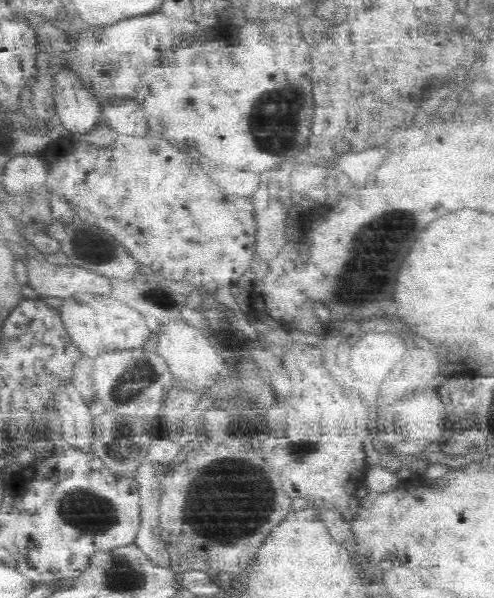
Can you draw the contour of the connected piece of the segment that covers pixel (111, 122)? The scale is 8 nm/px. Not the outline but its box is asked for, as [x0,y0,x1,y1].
[101,98,150,134]

